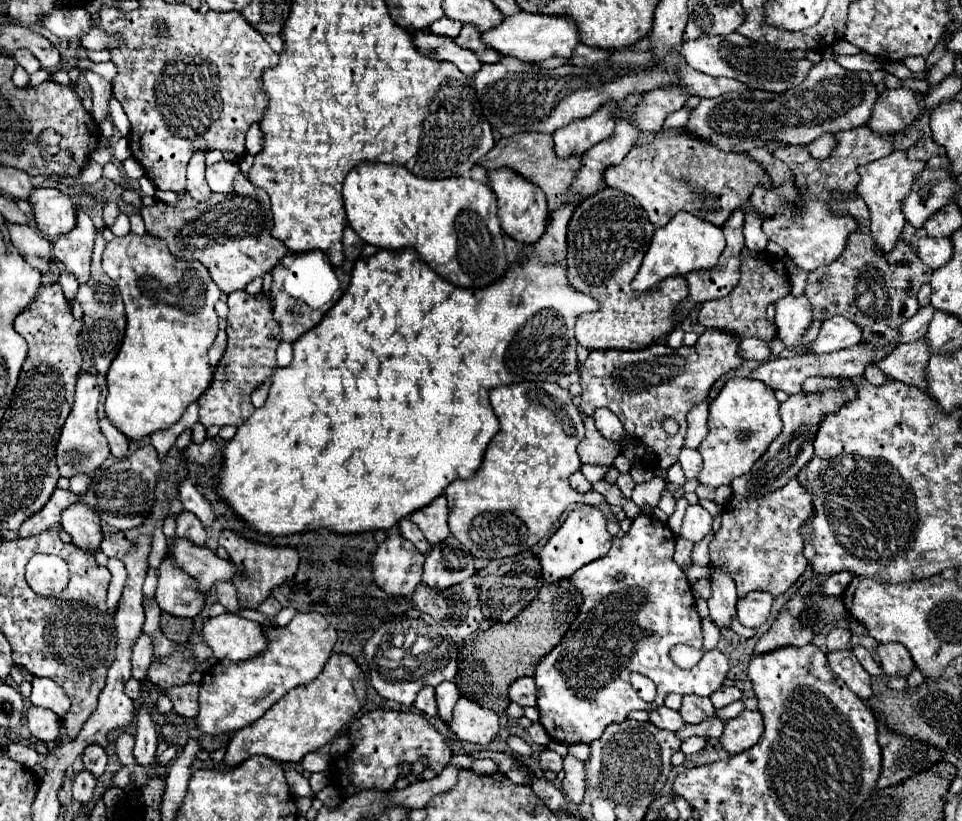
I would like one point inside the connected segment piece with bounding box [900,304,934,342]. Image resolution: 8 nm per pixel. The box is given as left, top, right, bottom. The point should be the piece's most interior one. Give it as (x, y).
(912, 329)

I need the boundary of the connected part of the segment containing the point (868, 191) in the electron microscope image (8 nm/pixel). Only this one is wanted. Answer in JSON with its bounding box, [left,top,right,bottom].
[856,152,926,252]

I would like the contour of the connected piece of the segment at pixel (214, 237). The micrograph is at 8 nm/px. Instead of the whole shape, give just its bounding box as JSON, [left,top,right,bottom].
[140,174,288,294]

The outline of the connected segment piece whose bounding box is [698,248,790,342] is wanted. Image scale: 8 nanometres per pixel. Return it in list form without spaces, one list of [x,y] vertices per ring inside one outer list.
[[[742,248],[740,252],[740,280],[736,284],[736,290],[732,290],[728,296],[704,302],[698,314],[698,322],[706,328],[720,328],[738,334],[740,338],[758,336],[766,342],[770,342],[776,334],[774,326],[766,320],[766,308],[768,304],[776,302],[778,298],[786,296],[790,292],[790,278],[784,268],[782,258],[772,256],[770,252],[752,252],[748,248]]]

